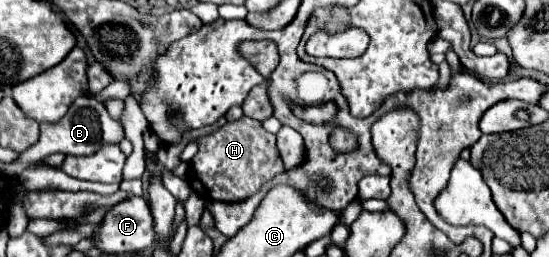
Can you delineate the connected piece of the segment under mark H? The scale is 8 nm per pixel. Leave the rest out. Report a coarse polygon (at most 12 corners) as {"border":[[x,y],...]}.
{"border":[[259,121],[197,137],[189,185],[241,201],[285,165]]}

